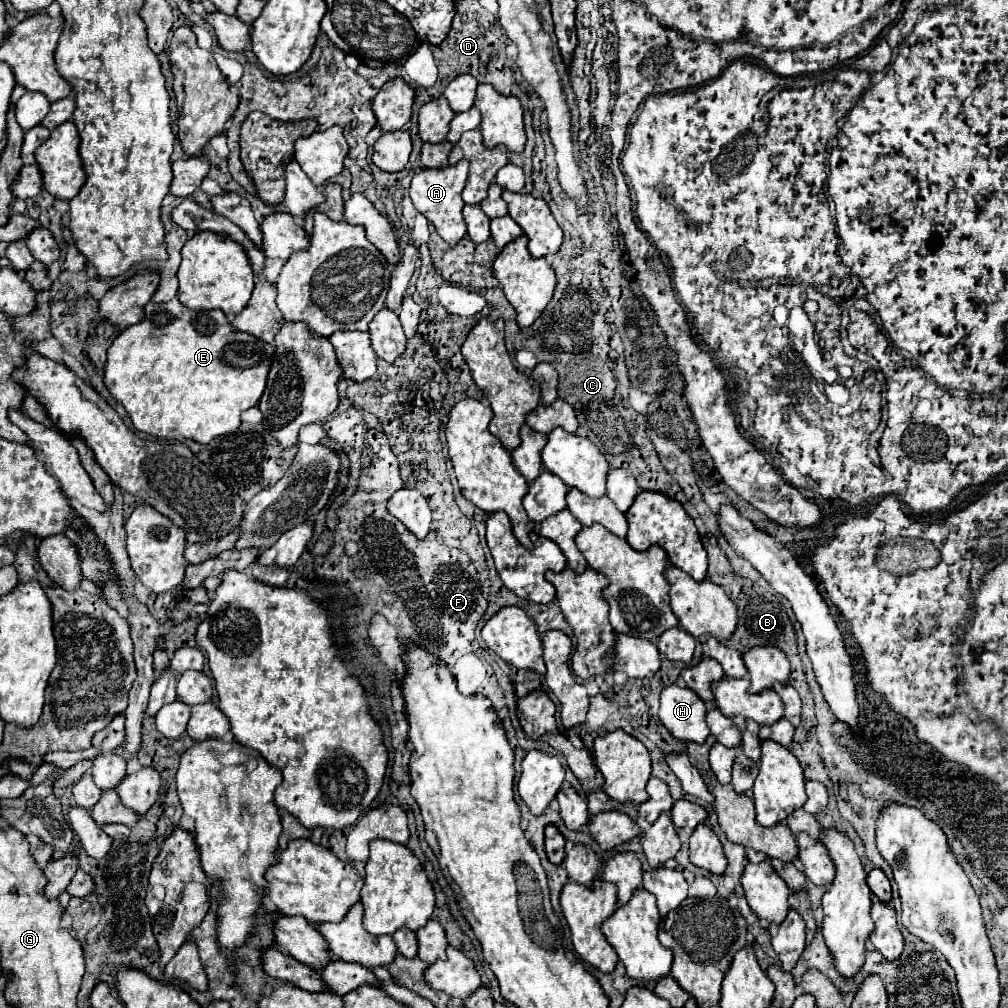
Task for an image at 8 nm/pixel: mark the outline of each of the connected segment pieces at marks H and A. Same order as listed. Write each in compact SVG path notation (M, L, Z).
M668 685L662 691L658 715L668 731L682 741L704 743L704 739L710 735L706 725L706 705L688 687Z
M460 161L458 165L446 167L446 169L422 169L412 177L412 183L410 183L410 199L414 207L434 225L436 233L448 245L456 245L466 235L466 223L462 219L464 201L460 197L466 179L468 179L468 163Z

